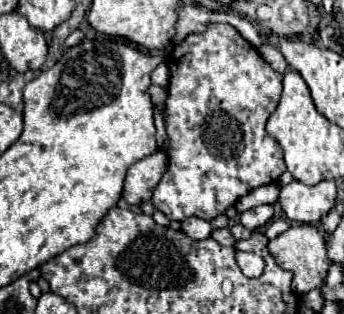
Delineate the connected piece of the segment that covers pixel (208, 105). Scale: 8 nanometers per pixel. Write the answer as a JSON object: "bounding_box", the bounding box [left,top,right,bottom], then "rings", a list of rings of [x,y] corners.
{"bounding_box":[151,25,287,221],"rings":[[[209,25],[201,35],[189,35],[171,51],[167,65],[169,117],[165,127],[171,149],[167,153],[167,171],[157,185],[151,203],[155,209],[163,211],[169,219],[175,221],[185,221],[189,217],[213,221],[217,215],[223,215],[227,207],[235,205],[237,199],[261,185],[277,183],[279,175],[287,171],[281,145],[265,131],[265,123],[281,99],[283,75],[271,69],[271,65],[263,61],[257,49],[253,49],[231,25]]]}

